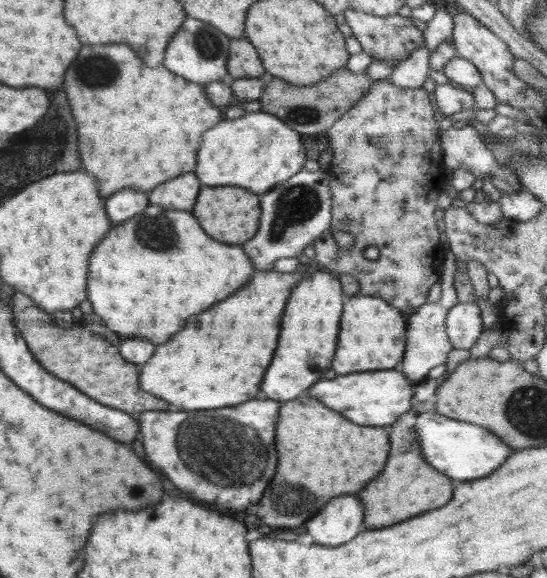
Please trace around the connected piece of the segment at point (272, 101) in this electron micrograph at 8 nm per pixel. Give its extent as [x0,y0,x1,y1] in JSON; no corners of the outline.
[259,66,372,133]

